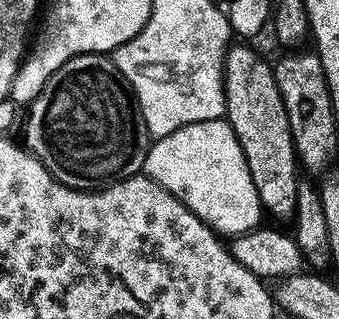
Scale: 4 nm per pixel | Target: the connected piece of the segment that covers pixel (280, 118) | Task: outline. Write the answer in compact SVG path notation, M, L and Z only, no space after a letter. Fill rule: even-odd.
M238 43L226 54L226 116L244 151L260 195L263 210L270 216L289 220L295 216L300 184L297 159L287 108L276 85L274 68L246 43ZM242 44L242 45L238 45Z

